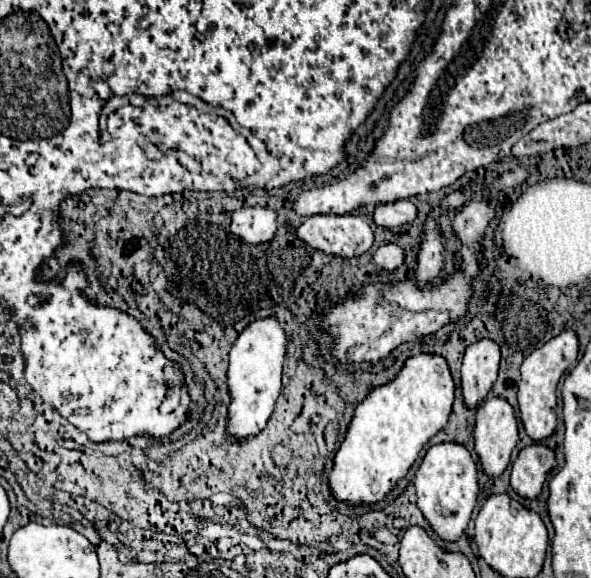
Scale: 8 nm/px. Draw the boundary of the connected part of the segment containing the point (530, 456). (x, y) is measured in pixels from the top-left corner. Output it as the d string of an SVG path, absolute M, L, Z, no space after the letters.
M534 443L530 447L524 447L512 465L510 483L514 493L530 501L538 499L548 479L548 473L556 469L556 465L558 463L554 459L554 451L546 445Z

